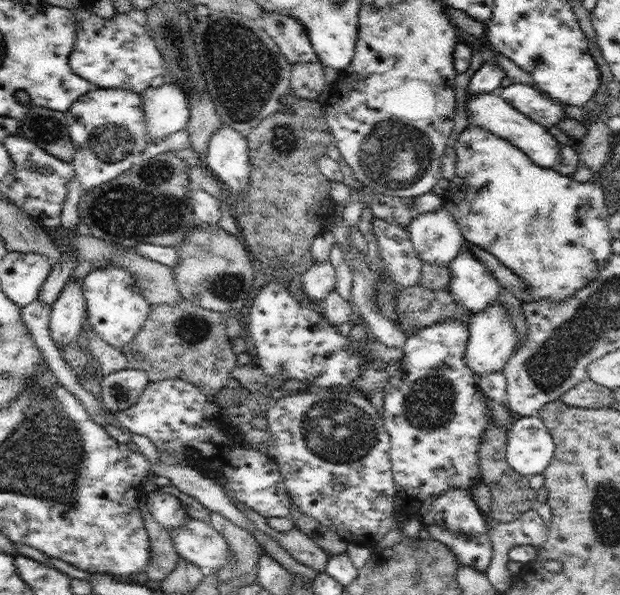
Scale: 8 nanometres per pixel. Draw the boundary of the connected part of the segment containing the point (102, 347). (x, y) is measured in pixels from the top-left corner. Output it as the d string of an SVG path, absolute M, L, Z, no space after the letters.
M86 322L87 331L83 331L89 335L88 350L92 358L100 363L103 376L115 373L116 371L127 368L127 360L124 353L119 348L110 346L104 341L91 326Z

